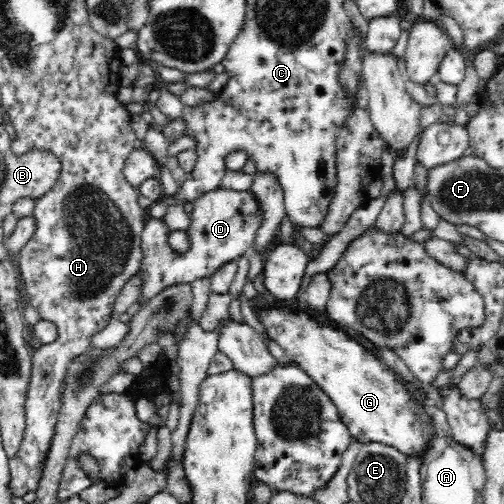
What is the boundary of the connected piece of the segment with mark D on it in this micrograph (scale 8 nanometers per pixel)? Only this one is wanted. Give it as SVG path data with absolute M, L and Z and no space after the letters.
M216 189L200 196L193 202L193 211L189 214L192 226L188 228L190 250L180 254L168 246L168 235L171 230L163 219L147 217L141 233L141 247L143 259L143 283L139 302L146 302L148 298L156 296L172 286L184 282L194 282L196 278L208 277L214 274L223 264L238 260L249 255L258 230L262 226L263 210L258 199L251 190Z

